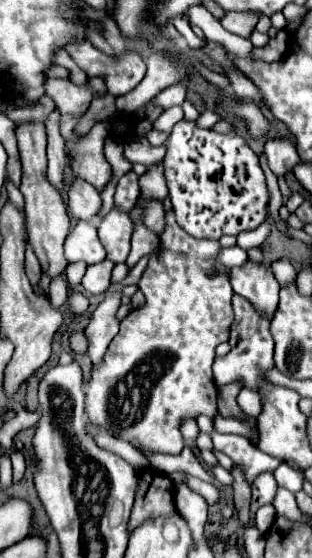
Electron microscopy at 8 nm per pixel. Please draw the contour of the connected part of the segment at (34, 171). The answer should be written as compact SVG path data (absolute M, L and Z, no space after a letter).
M28 122L28 124L20 124L16 126L16 136L18 136L18 152L20 152L20 162L24 168L24 176L22 176L22 184L20 184L20 192L24 194L26 200L26 230L28 230L28 244L32 246L34 254L40 260L42 272L54 280L56 276L62 276L66 280L68 286L68 304L66 310L72 314L84 314L88 308L88 298L76 290L70 288L68 278L66 278L66 268L68 268L68 260L64 258L64 240L70 232L70 216L68 216L68 208L64 204L64 200L60 198L60 194L52 188L52 184L46 178L46 147L47 135L44 124L40 122Z

